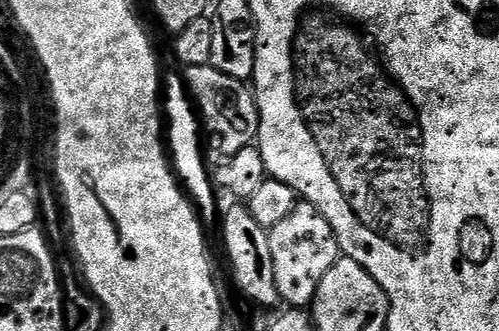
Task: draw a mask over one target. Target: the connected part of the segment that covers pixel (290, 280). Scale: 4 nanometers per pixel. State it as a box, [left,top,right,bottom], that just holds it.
[268,203,340,310]

